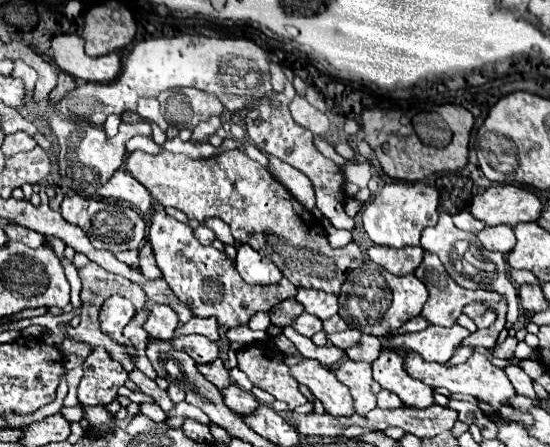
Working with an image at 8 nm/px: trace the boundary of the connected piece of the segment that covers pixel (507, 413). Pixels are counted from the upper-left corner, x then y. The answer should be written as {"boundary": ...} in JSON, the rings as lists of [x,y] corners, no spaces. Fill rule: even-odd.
{"boundary":[[[406,352],[406,370],[410,376],[422,380],[424,384],[432,386],[432,388],[438,388],[438,386],[444,386],[448,388],[450,392],[460,392],[460,394],[472,394],[476,398],[480,398],[482,402],[490,404],[502,418],[506,420],[516,420],[516,422],[522,422],[526,426],[532,426],[534,424],[534,416],[530,412],[520,412],[516,410],[510,400],[516,396],[516,390],[514,386],[510,384],[504,368],[498,368],[494,364],[486,364],[486,366],[478,366],[478,360],[468,360],[466,364],[462,366],[444,366],[444,364],[432,364],[432,362],[426,362],[422,360],[418,354],[414,352]]]}

